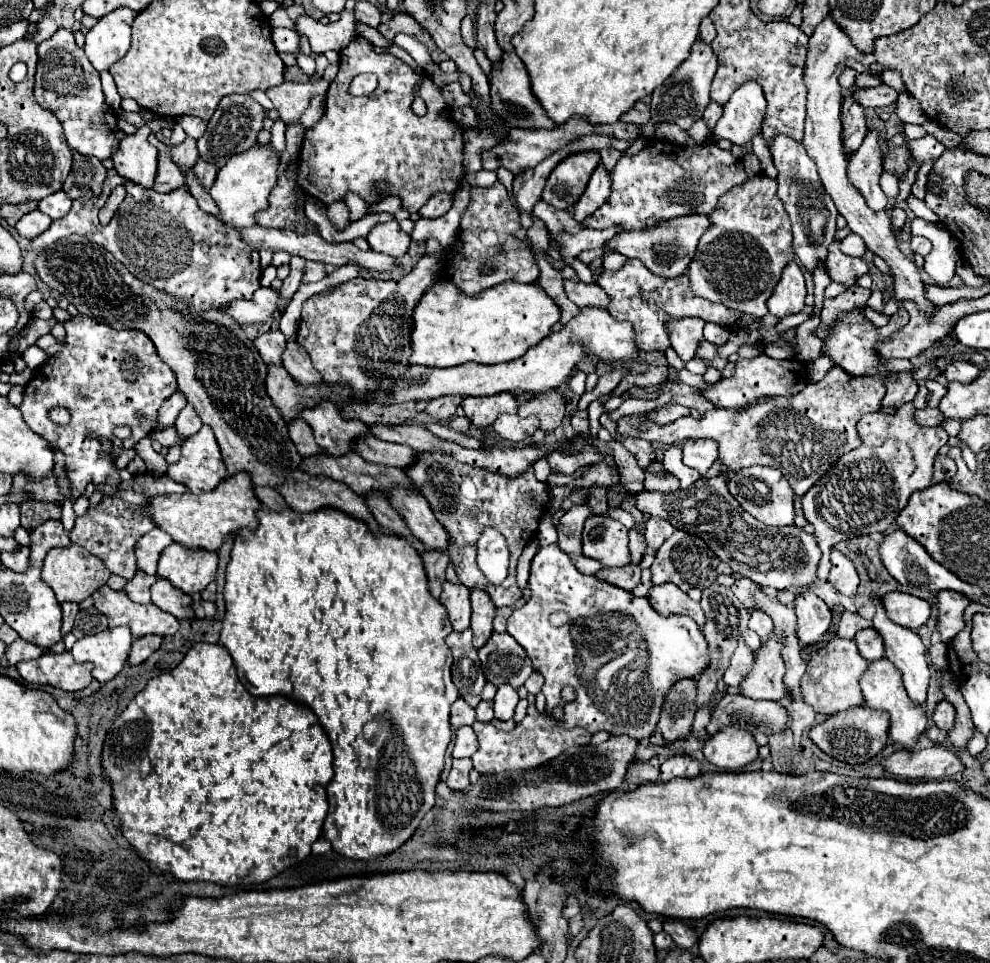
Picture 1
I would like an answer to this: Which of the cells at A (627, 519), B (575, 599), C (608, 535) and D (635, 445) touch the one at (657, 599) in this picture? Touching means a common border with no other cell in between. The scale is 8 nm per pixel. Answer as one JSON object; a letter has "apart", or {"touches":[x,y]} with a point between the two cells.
{"A":"apart","B":{"touches":[672,613]},"C":"apart","D":"apart"}

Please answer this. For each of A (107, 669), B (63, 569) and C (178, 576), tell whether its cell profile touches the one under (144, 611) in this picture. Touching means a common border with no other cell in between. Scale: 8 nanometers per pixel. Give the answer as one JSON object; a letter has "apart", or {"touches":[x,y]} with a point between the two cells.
{"A":{"touches":[124,626]},"B":{"touches":[98,588]},"C":"apart"}

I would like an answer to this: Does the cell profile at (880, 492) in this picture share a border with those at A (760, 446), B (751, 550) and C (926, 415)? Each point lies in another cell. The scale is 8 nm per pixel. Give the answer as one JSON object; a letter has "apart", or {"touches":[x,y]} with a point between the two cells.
{"A":{"touches":[845,452]},"B":{"touches":[816,541]},"C":{"touches":[923,424]}}

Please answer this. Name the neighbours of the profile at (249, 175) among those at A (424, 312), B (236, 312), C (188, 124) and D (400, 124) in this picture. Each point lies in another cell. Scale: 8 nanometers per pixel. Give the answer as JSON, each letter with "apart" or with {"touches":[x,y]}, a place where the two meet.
{"A":"apart","B":"apart","C":"apart","D":{"touches":[268,201]}}

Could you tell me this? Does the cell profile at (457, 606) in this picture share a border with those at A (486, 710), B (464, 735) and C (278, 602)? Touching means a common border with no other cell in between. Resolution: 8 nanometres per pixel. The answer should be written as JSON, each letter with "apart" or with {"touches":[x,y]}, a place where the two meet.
{"A":"apart","B":"apart","C":{"touches":[446,612]}}

